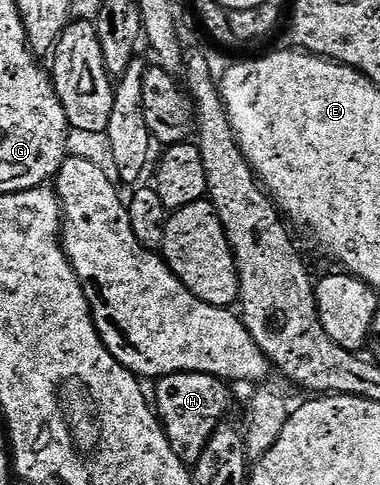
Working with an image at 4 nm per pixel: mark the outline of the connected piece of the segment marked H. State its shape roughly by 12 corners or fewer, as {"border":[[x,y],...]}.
{"border":[[166,374],[152,405],[182,462],[200,460],[227,417],[215,374]]}

